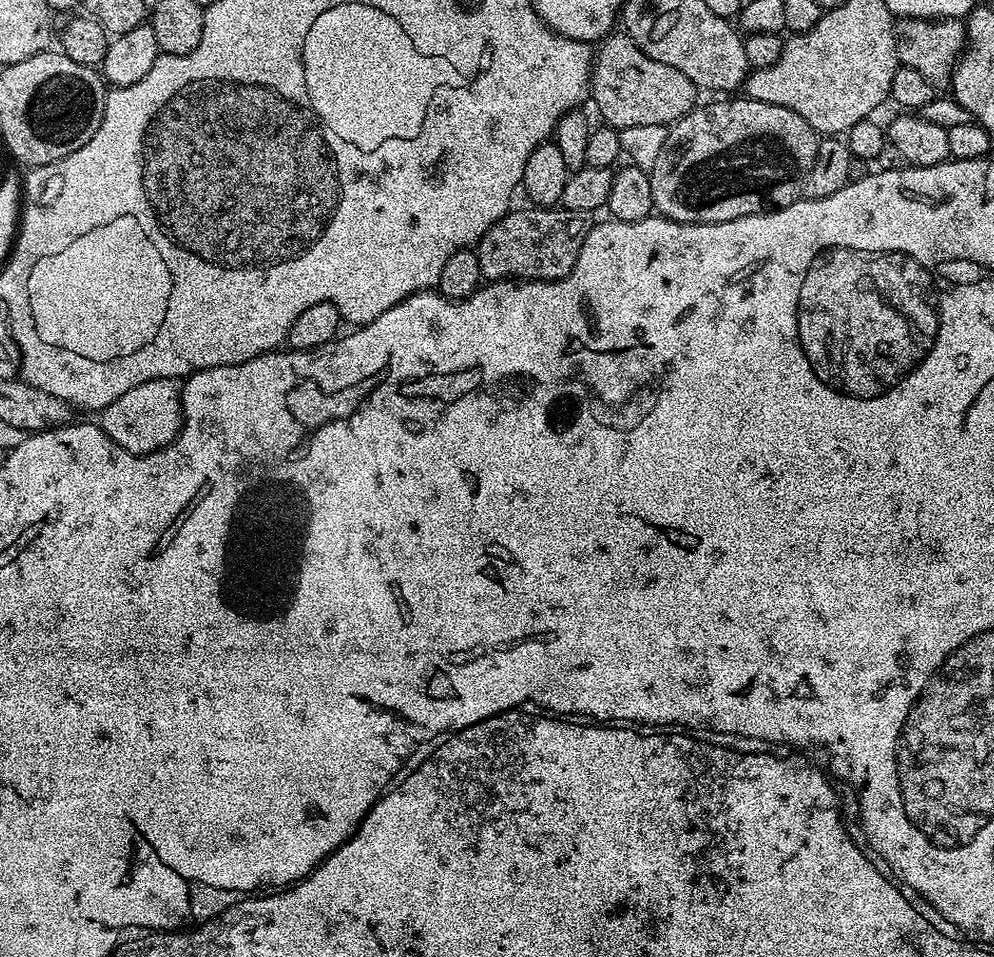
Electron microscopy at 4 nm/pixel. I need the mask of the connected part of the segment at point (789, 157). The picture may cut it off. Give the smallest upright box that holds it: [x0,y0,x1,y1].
[650,98,821,224]

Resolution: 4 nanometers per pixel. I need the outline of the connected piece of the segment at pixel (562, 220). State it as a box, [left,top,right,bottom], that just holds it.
[474,206,590,281]

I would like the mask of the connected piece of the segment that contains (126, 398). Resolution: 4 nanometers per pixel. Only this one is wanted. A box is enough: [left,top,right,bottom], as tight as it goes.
[98,379,184,455]

